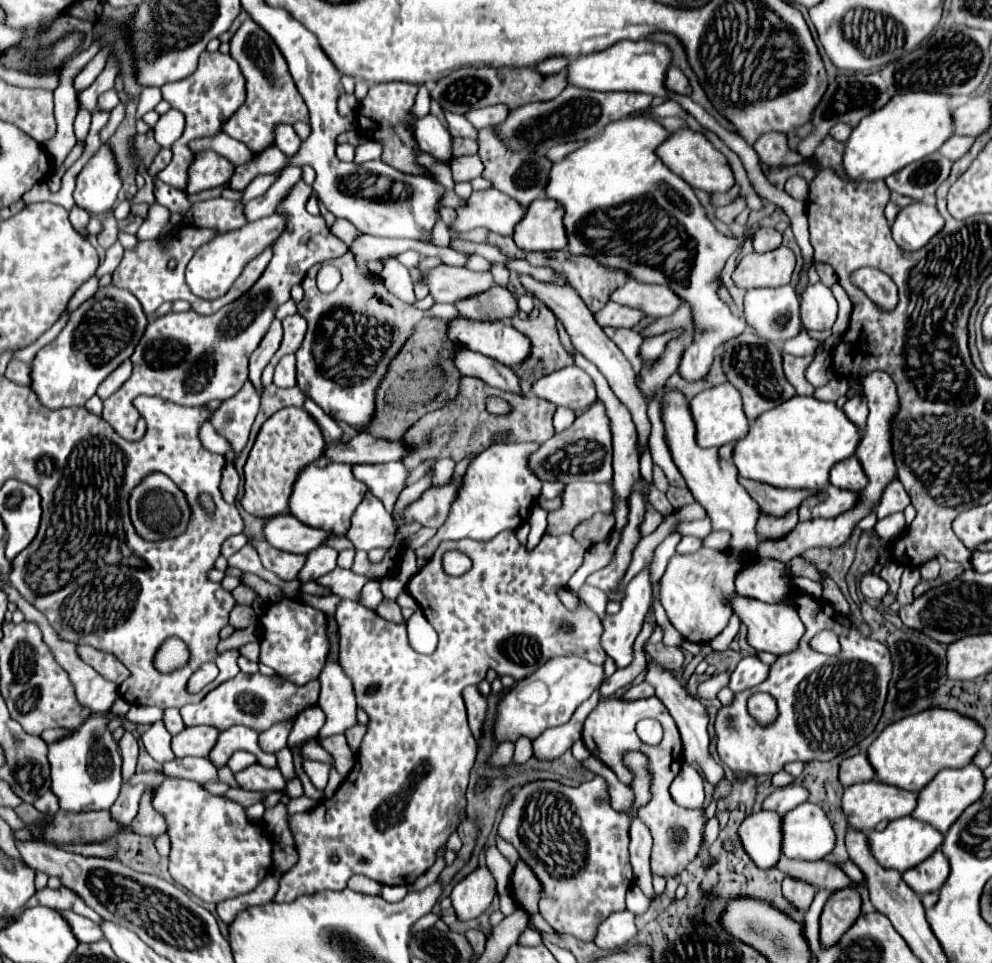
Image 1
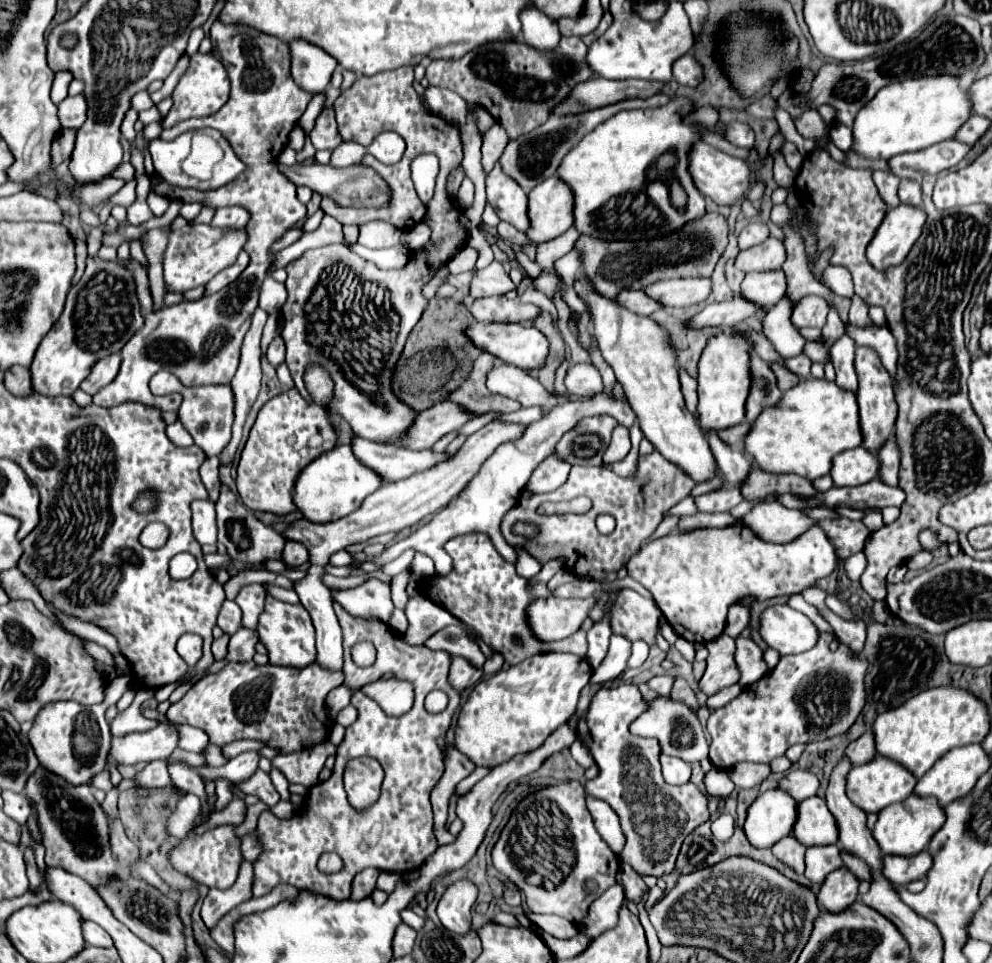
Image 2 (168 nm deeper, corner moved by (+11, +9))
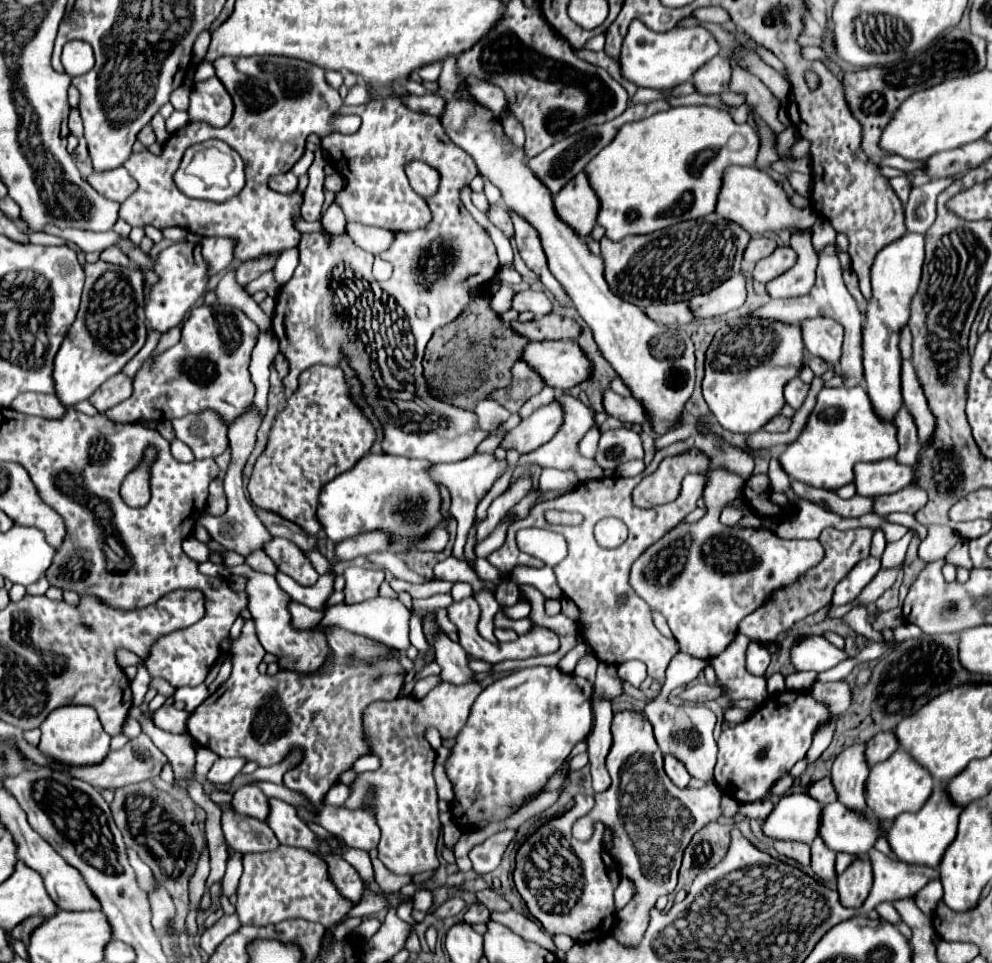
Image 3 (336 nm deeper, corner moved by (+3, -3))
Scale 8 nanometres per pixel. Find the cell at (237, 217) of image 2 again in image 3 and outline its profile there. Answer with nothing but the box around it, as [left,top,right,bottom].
[201,237,235,277]

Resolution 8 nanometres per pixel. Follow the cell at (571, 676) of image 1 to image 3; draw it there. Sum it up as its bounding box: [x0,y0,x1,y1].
[445,667,593,829]

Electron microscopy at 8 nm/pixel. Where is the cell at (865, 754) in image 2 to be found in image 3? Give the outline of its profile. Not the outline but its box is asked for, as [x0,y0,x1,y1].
[867,731,899,765]

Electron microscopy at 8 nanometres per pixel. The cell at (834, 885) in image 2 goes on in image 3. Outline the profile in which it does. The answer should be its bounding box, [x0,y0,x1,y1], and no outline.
[839,857,873,907]

